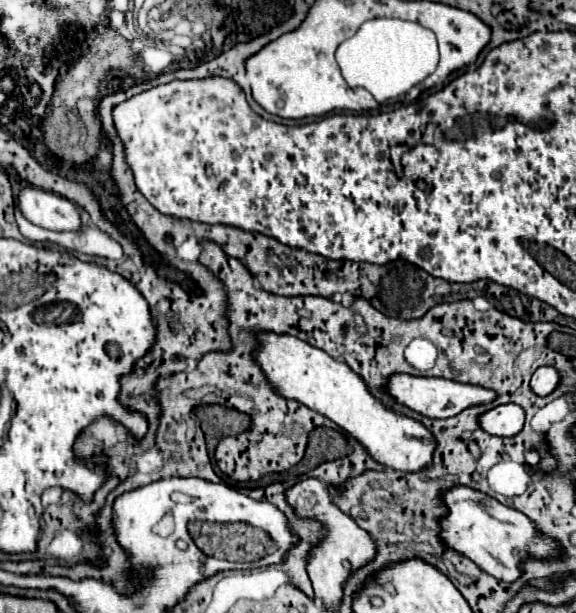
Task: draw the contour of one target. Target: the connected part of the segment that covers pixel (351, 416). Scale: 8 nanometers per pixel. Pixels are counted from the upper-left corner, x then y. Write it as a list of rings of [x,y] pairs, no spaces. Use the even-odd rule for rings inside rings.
[[[262,332],[258,334],[258,342],[260,350],[256,360],[280,396],[298,400],[336,422],[342,430],[364,444],[368,454],[386,468],[418,472],[432,464],[436,450],[434,434],[422,422],[386,408],[370,394],[366,382],[346,362],[334,360],[324,350],[308,346],[308,342],[300,342],[300,338],[288,334]]]

